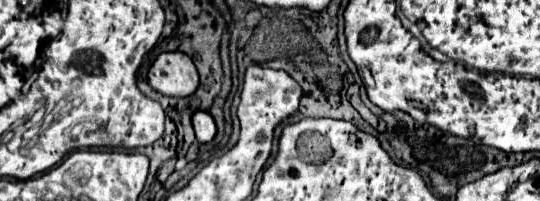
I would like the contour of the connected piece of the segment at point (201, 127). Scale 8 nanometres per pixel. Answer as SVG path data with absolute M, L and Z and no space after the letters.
M196 112L192 116L192 124L194 124L194 130L196 130L196 140L198 142L208 144L208 142L214 140L216 124L214 124L214 118L208 112Z

